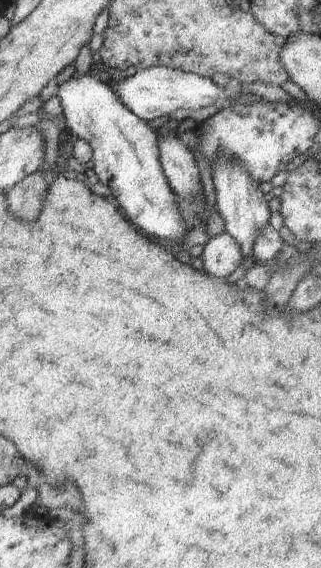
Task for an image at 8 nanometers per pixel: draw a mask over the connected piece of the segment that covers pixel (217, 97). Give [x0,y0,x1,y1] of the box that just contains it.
[114,66,261,122]

